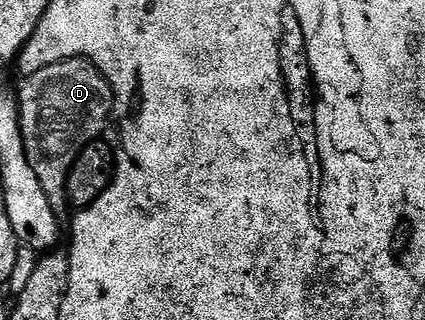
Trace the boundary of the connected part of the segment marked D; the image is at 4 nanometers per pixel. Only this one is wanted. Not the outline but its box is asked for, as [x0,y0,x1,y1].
[16,59,114,217]

